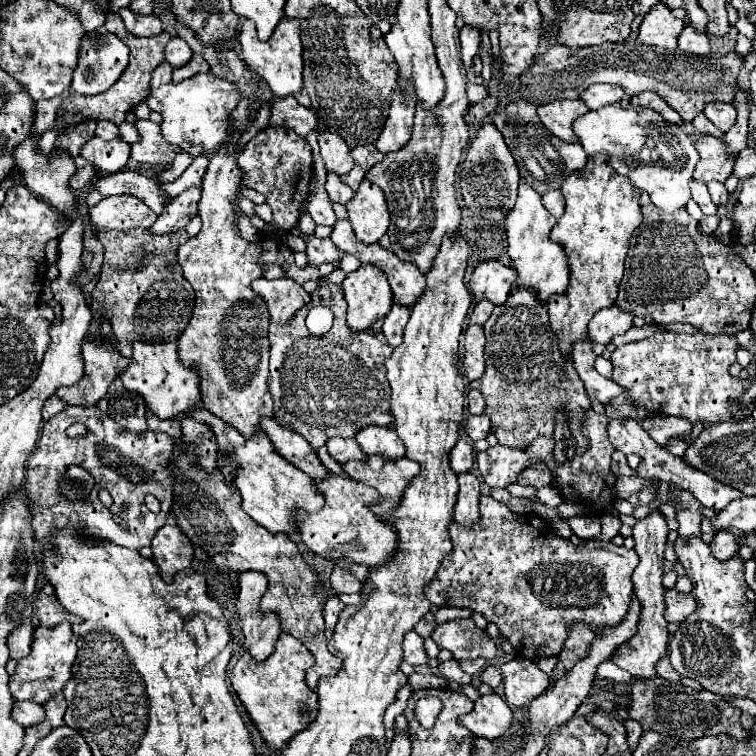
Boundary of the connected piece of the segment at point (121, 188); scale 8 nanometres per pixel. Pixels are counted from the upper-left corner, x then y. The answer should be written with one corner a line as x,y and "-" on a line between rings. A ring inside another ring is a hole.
117,171
113,175
101,175
91,183
93,189
97,189
101,195
135,195
147,207
151,207
157,215
163,213
165,205
171,201
165,197
159,189
159,185
135,171

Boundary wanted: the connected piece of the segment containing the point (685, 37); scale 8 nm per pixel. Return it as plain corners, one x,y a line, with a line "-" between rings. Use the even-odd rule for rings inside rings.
685,23
681,35
679,35
679,49
693,53
693,55
709,55
709,39
703,31
697,31
693,23

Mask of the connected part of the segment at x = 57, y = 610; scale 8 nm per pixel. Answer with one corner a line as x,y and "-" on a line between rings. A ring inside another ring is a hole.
51,583
43,585
43,589
39,591
39,597
37,597
37,617
39,617
39,623
43,627
55,627
59,625
61,621
69,621
69,623
79,623
81,619
75,617
73,613
69,613
57,599
55,595
55,589

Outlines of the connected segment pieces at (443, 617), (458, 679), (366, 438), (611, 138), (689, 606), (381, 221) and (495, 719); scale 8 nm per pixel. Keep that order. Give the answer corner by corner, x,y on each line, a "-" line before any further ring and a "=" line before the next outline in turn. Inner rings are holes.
441,607
437,613
435,613
435,623
441,625
449,619
459,619
459,617
471,617
473,611
471,609
461,609
461,607
=
455,659
449,661
449,663
441,663
441,665
439,665
439,671
441,671
441,675
445,675
449,681
455,681
455,683
459,683
459,685
469,685
469,683
471,683
471,675
463,673
461,667
459,667
459,663
457,663
=
369,425
357,433
355,439
365,455
385,455
385,457
405,457
405,445
393,427
=
619,103
589,111
573,121
573,131
587,155
609,155
609,165
631,179
635,187
647,191
651,203
661,211
673,213
691,199
689,181
697,165
697,151
683,127
669,125
655,111
637,111
631,105
623,109
=
667,589
665,591
665,599
667,599
665,619
669,623
681,623
697,607
697,603
693,601
693,597
689,593
679,593
675,589
=
369,179
361,181
357,193
345,207
359,241
377,243
387,233
389,209
385,203
385,195
=
497,693
481,695
475,701
475,707
471,713
459,717
459,723
471,731
475,737
485,739
497,739
501,737
513,721
513,713
505,699

